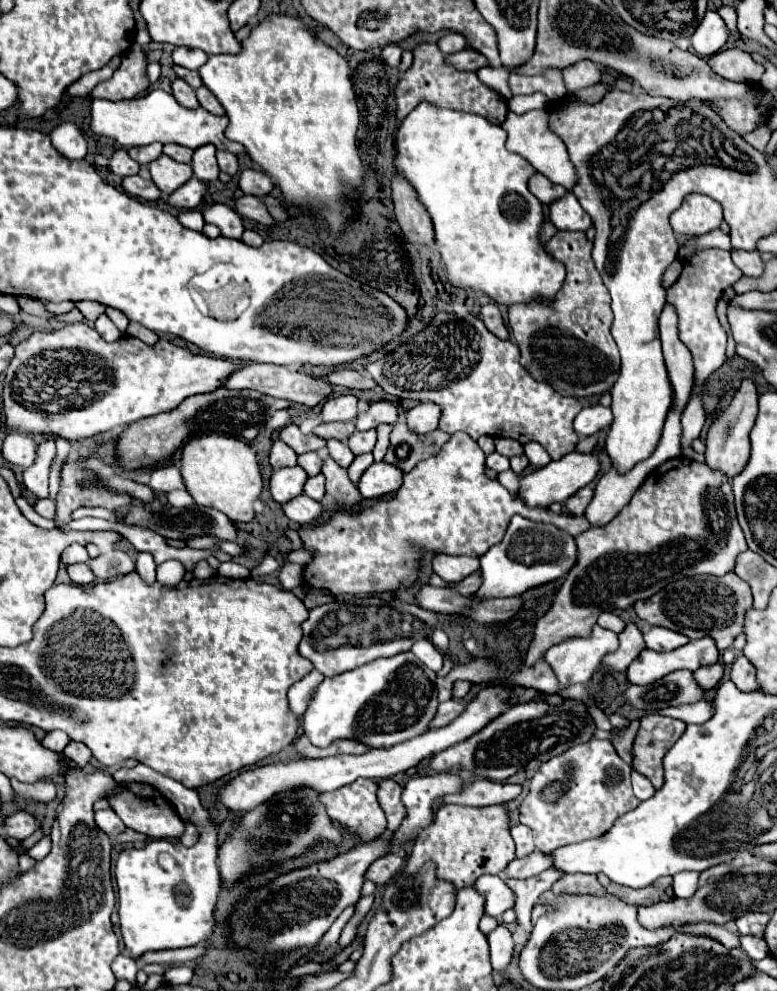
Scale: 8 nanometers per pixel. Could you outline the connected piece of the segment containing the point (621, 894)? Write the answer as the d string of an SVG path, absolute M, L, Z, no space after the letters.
M599 873L599 883L615 897L627 901L627 903L633 903L633 905L639 905L639 907L647 907L647 905L653 905L653 903L659 903L659 901L671 901L673 895L671 895L671 883L673 879L671 877L661 877L657 879L655 883L643 887L643 889L631 889L631 887L623 887L623 885L617 885L613 883L607 875Z

